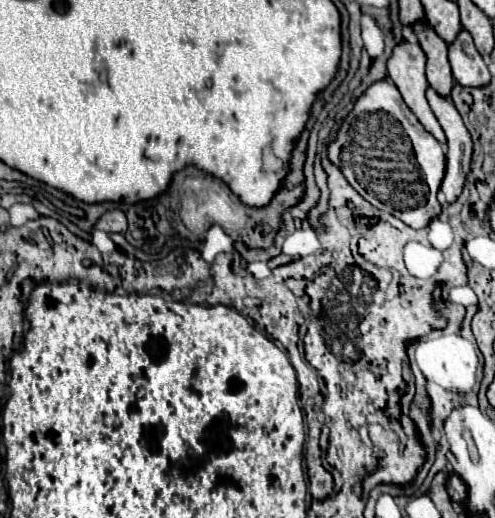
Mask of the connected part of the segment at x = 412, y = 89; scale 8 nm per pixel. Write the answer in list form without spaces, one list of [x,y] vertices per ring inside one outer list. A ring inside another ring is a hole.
[[[399,43],[393,49],[391,59],[387,61],[387,69],[389,69],[389,77],[393,79],[393,83],[399,87],[403,101],[407,103],[407,107],[415,113],[415,117],[421,121],[421,125],[439,141],[445,143],[445,133],[441,129],[441,125],[437,123],[425,91],[429,87],[427,77],[425,77],[425,53],[419,45],[411,45],[411,43]]]

